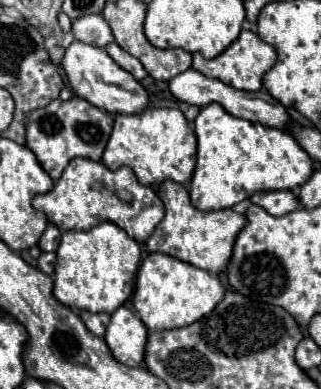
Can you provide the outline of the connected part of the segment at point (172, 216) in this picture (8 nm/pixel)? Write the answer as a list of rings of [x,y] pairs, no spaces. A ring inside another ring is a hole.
[[[162,181],[158,185],[158,197],[162,199],[166,207],[164,219],[156,225],[154,233],[144,243],[148,253],[166,253],[180,261],[186,261],[194,267],[200,267],[204,271],[220,273],[226,271],[232,247],[236,241],[236,235],[246,225],[246,217],[232,211],[232,209],[220,209],[220,211],[200,211],[192,207],[188,191],[184,185],[174,181]]]

